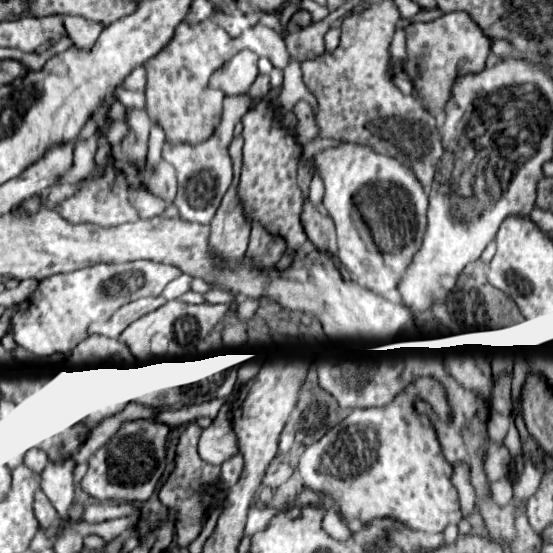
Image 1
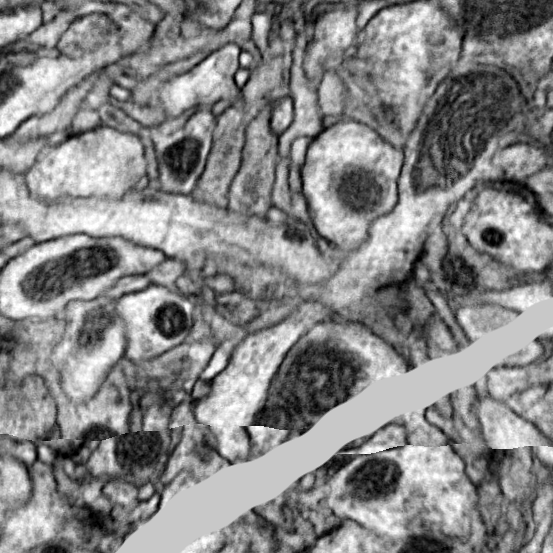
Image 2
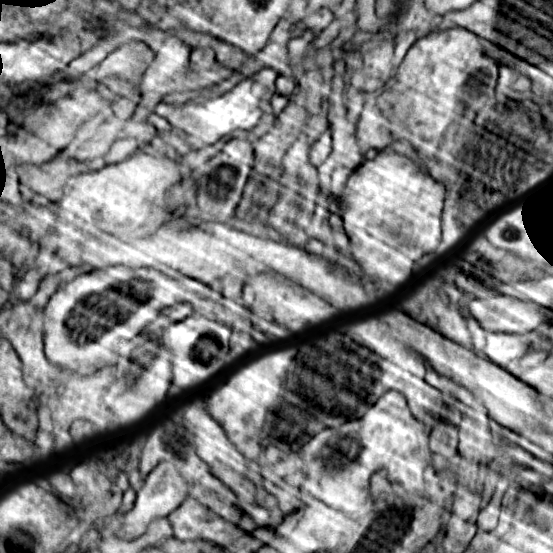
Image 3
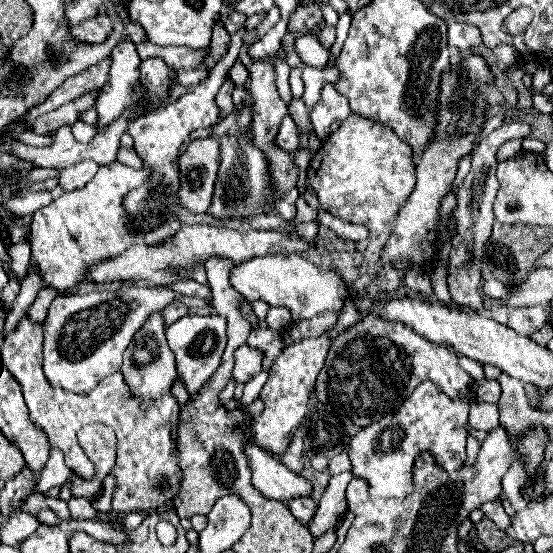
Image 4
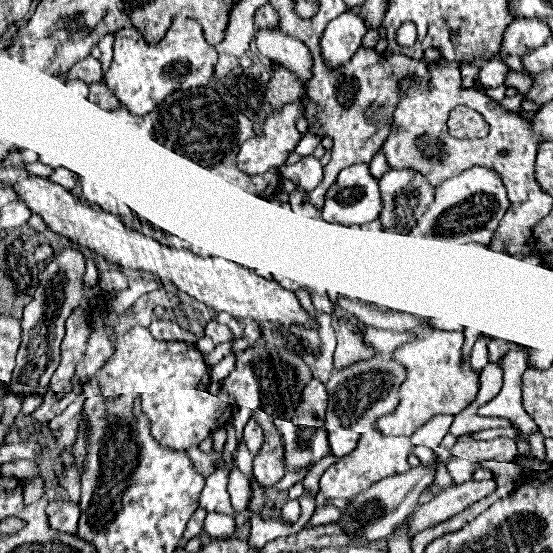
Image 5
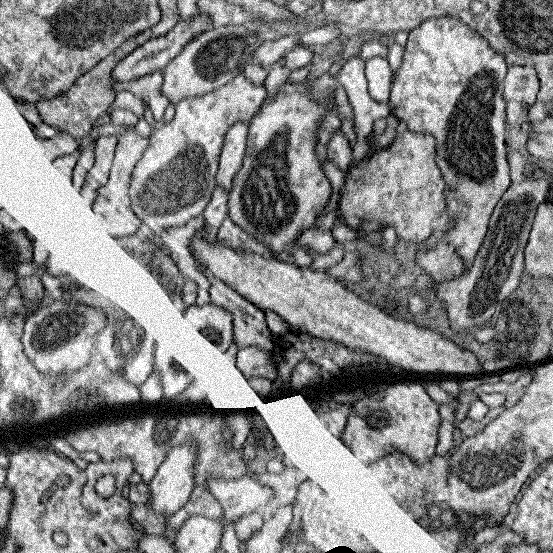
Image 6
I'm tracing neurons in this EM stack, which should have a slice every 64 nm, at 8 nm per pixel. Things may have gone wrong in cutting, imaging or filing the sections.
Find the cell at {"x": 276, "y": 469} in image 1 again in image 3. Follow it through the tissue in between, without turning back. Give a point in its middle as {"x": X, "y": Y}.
{"x": 291, "y": 464}

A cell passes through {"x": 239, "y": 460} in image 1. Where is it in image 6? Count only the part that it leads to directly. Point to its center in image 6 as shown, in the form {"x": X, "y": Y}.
{"x": 248, "y": 528}

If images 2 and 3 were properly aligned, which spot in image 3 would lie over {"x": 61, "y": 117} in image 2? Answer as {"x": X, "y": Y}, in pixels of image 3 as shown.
{"x": 99, "y": 146}

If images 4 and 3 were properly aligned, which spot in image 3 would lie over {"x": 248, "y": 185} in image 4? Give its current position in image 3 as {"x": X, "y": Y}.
{"x": 275, "y": 195}

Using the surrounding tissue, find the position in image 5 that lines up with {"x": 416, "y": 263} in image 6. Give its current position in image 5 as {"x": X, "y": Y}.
{"x": 126, "y": 319}

